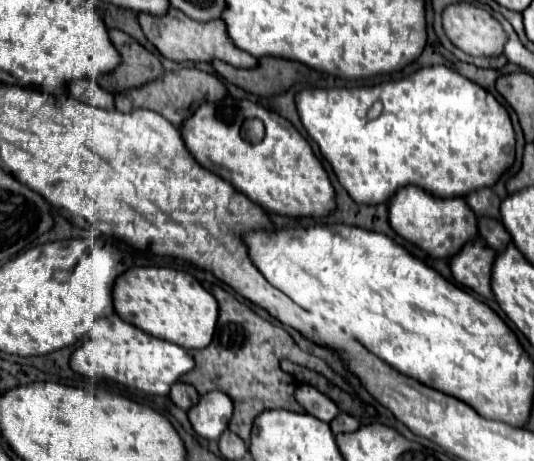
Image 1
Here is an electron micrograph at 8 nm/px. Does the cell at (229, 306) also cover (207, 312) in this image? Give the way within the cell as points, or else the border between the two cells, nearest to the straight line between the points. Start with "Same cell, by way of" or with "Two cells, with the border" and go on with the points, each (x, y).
Two cells, with the border (187, 351), (204, 349), (213, 340), (215, 327), (217, 326), (219, 306), (210, 291)

